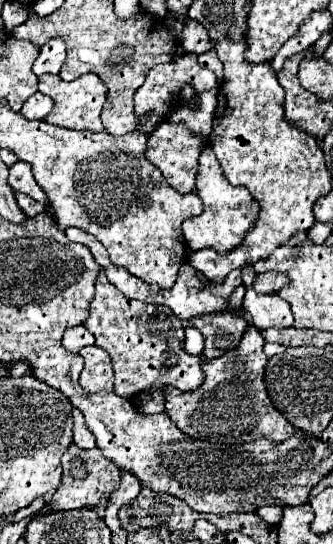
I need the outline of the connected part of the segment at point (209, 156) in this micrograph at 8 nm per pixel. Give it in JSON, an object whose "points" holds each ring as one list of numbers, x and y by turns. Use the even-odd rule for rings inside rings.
{"points":[[205,148,199,158,197,194,203,200,203,214,199,218,189,218,183,222,183,234,185,234,187,246,191,250,213,248,217,254,231,252,241,244,243,236,253,228,259,214,259,206,255,198,249,194,249,190,245,190,245,186,241,188,241,186,229,184,211,148]]}

